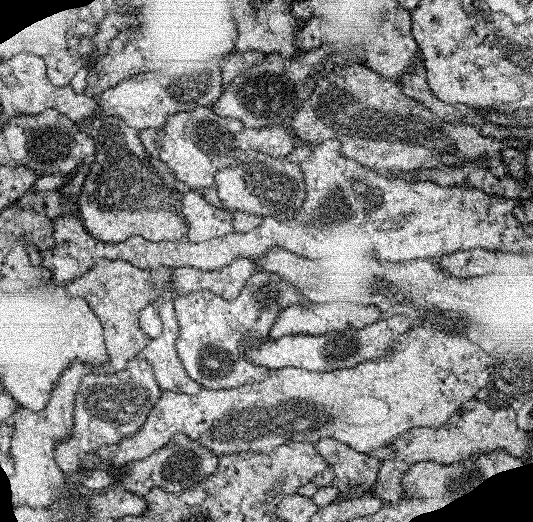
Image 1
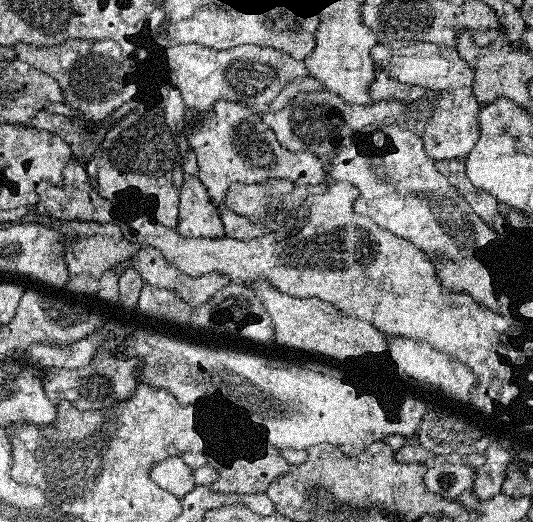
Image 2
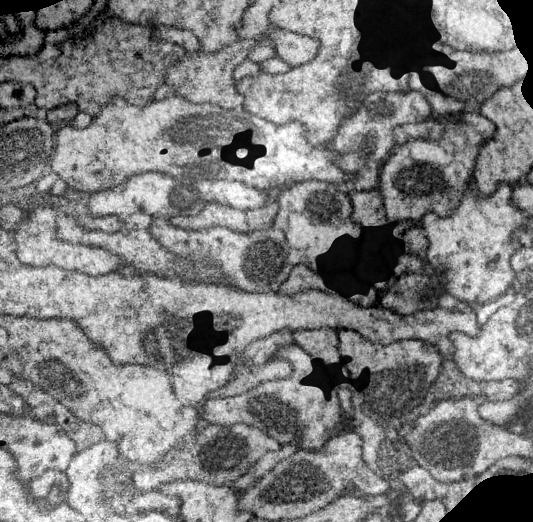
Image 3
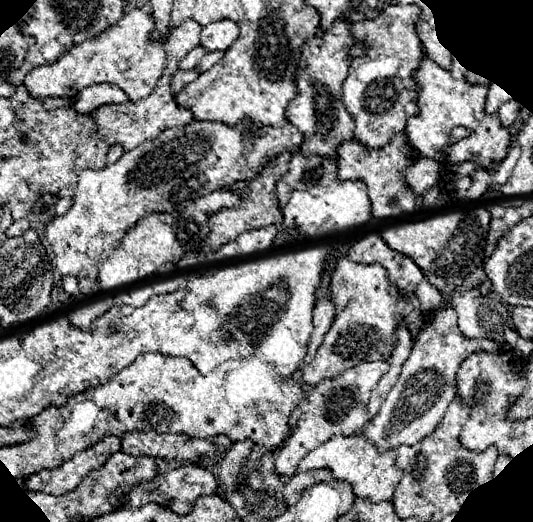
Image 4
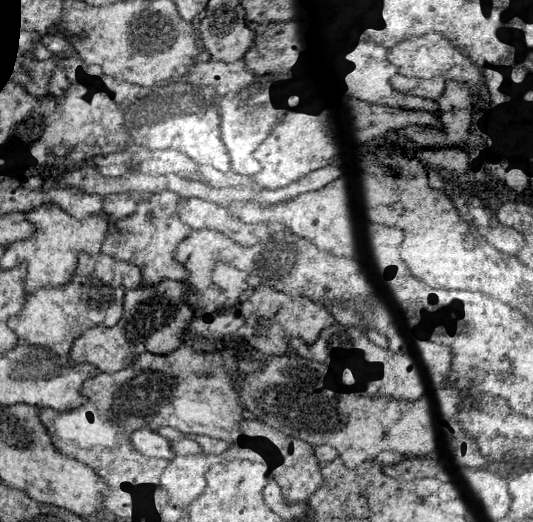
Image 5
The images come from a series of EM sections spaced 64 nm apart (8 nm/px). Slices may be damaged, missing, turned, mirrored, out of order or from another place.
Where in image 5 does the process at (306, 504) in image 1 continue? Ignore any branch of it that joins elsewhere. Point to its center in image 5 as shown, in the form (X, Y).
(150, 444)

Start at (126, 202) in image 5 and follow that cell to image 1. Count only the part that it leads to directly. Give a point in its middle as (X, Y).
(150, 319)

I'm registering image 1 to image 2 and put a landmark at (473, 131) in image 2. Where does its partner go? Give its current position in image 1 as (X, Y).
(418, 47)

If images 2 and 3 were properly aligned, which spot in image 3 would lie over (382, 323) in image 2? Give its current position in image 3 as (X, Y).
(114, 277)

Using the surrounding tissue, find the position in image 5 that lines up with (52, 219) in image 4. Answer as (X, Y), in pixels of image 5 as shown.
(412, 455)

